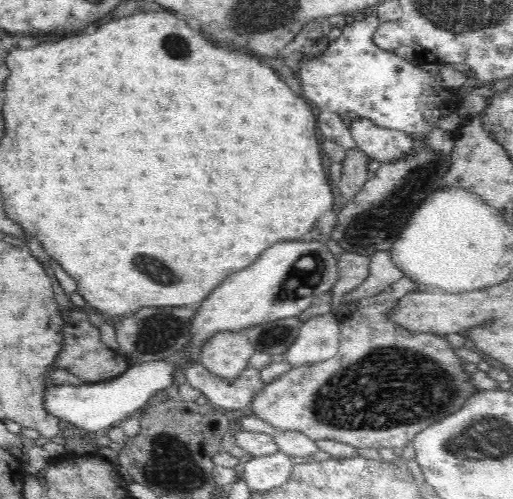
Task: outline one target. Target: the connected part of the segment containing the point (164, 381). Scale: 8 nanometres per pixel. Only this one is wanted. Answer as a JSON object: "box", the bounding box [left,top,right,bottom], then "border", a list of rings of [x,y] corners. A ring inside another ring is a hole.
{"box":[43,358,189,433],"border":[[[185,358],[178,360],[175,364],[169,364],[166,359],[144,361],[142,364],[129,365],[122,375],[100,383],[84,383],[81,386],[49,384],[44,390],[43,408],[50,415],[73,423],[75,427],[90,433],[105,427],[110,428],[119,420],[140,413],[142,408],[155,401],[162,390],[173,385],[172,378],[176,367],[180,369],[183,363],[188,361],[189,359]]]}

